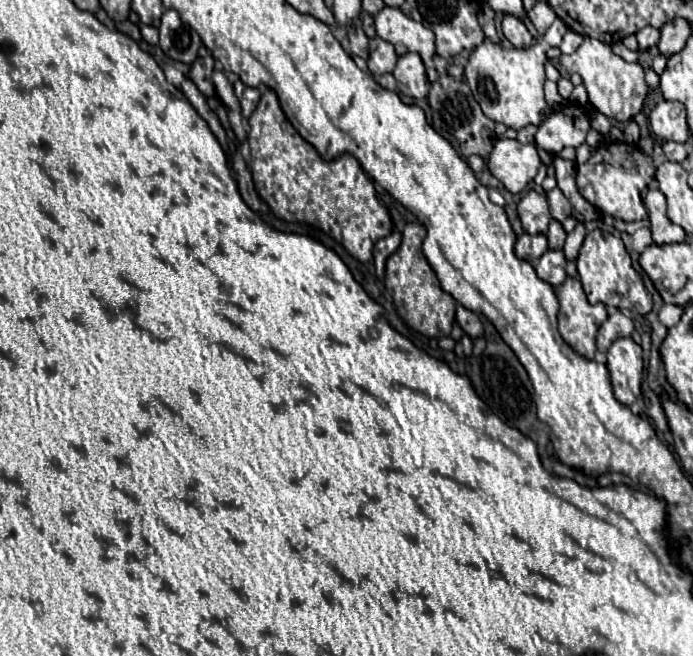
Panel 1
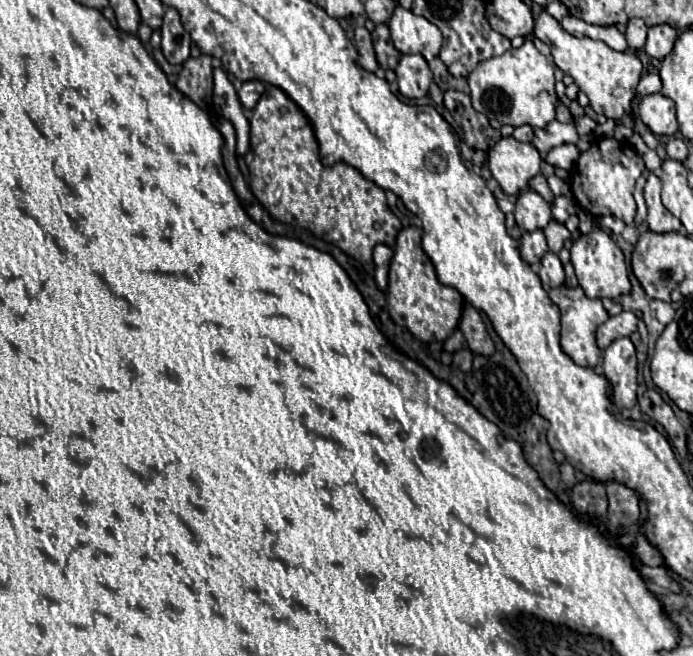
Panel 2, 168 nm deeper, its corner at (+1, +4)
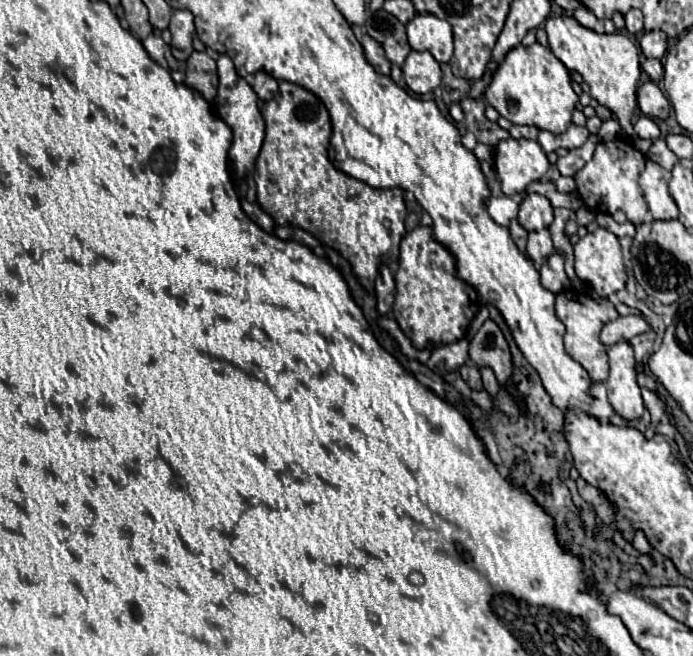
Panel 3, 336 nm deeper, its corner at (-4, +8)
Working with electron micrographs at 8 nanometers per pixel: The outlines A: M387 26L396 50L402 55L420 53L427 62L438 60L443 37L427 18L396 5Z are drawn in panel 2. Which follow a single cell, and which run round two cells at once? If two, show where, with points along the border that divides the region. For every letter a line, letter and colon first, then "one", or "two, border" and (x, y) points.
A: one

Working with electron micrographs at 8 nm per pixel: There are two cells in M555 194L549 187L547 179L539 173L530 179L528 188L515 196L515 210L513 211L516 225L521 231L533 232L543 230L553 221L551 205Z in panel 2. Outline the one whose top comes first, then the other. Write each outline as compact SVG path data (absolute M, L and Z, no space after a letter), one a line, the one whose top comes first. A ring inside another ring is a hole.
M541 173L529 180L528 188L534 190L534 192L538 192L551 205L554 203L555 194L553 194L553 191L549 187L549 182L547 182L547 179Z
M527 188L520 191L519 195L515 196L514 203L513 213L516 225L522 232L543 230L550 221L553 221L551 204L532 189Z

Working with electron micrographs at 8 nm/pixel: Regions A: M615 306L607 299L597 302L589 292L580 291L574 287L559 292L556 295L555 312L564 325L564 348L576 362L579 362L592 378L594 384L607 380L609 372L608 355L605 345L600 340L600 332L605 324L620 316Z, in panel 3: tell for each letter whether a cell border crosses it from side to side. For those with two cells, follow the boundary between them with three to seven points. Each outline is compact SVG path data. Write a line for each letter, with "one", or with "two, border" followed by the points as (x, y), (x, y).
A: one

